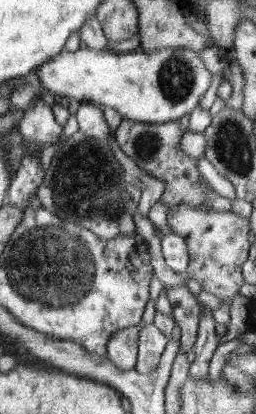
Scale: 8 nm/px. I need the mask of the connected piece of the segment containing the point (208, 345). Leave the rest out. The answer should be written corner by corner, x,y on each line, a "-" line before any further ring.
204,306
204,316
198,322
198,338
196,338
194,348
192,348
196,358
192,360
190,372
188,372
192,380
208,376
208,362
210,362
216,346
218,346
216,334
214,334
214,326
216,326
216,322
212,318
212,310

